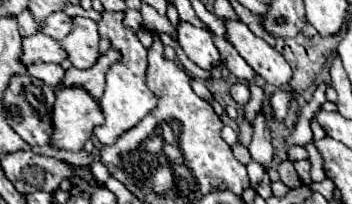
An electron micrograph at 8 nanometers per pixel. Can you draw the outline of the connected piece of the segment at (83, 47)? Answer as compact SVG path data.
M80 16L74 20L76 20L76 28L60 44L68 52L72 66L84 70L94 66L94 62L100 56L98 52L100 34L98 34L98 24L94 20Z

